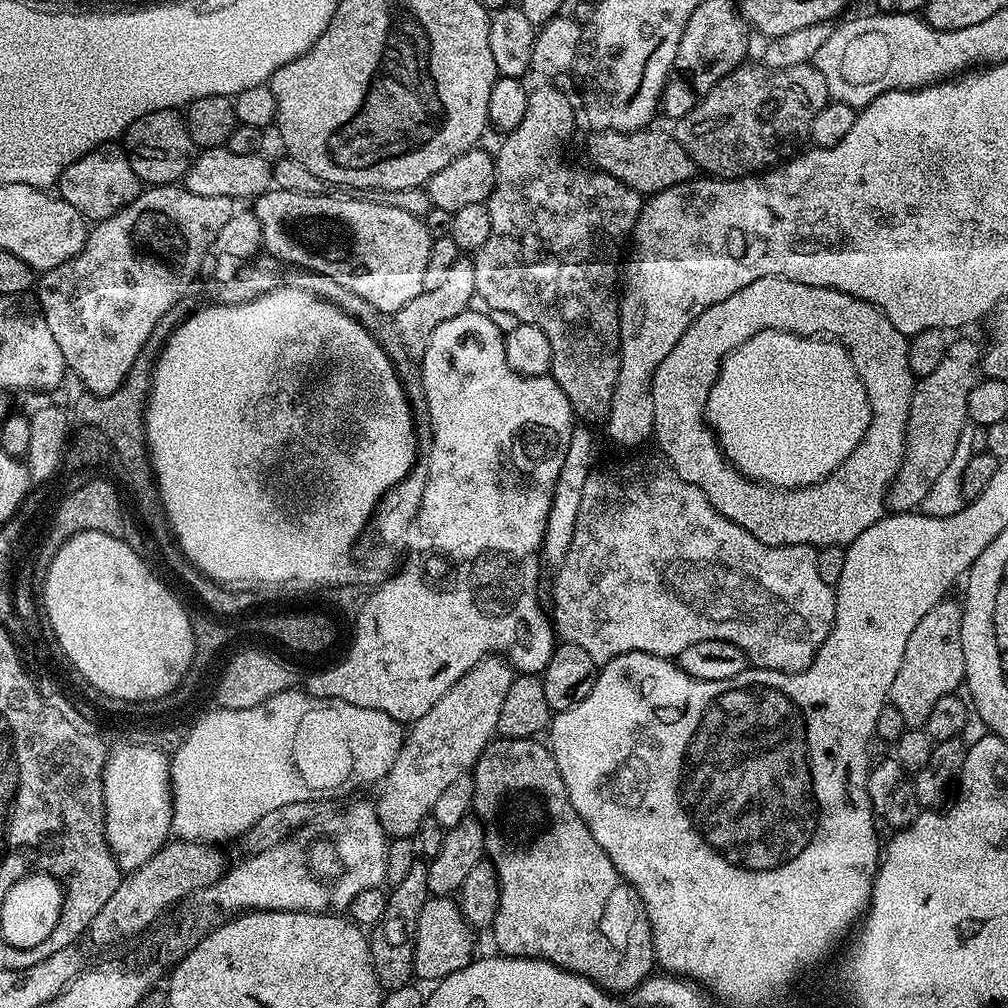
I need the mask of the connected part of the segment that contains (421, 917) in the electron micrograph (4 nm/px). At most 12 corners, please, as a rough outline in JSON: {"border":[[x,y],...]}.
{"border":[[433,895],[410,945],[413,973],[439,982],[474,959],[472,925]]}

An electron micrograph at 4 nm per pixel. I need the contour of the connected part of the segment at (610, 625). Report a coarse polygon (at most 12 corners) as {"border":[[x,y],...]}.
{"border":[[667,460],[582,486],[554,628],[596,666],[724,640],[802,672],[836,617]]}

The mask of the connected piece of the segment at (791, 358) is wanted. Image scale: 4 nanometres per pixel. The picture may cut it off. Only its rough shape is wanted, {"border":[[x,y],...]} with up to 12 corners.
{"border":[[762,330],[706,422],[749,480],[805,488],[872,407],[832,338]]}

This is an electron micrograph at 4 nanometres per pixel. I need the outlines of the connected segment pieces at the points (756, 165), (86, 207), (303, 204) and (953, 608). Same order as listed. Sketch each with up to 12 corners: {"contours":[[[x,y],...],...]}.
{"contours":[[[811,63],[738,67],[674,124],[697,169],[755,176],[830,100]],[[116,142],[78,158],[60,199],[89,222],[138,199],[142,181]],[[269,190],[263,251],[394,314],[434,239],[374,198]],[[959,599],[914,626],[888,691],[908,728],[965,683]]]}

